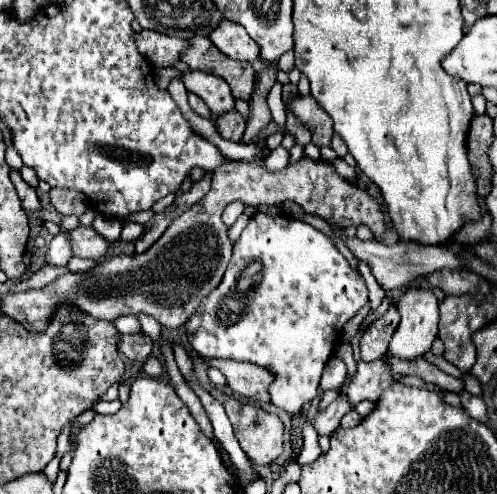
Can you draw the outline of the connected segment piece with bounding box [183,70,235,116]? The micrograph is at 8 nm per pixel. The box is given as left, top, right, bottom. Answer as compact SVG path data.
M191 70L183 74L183 84L187 86L187 90L195 92L215 116L235 110L235 98L225 80L219 80L217 76L211 76L205 72Z

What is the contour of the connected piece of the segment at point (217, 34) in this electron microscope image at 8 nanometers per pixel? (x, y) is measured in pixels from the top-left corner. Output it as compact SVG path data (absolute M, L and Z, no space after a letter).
M223 20L215 32L211 32L211 40L223 54L231 56L233 60L255 62L261 54L259 44L247 34L247 30L239 24L233 24L231 20Z

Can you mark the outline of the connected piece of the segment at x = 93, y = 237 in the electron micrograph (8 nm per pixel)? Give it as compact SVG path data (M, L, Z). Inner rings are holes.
M85 226L71 230L71 238L73 238L75 256L93 258L93 260L103 260L111 252L111 248L117 244L97 234L93 228L85 228Z

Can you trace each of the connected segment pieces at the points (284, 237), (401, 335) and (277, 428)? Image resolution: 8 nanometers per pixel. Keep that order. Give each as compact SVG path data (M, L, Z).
M259 210L235 242L221 284L203 300L199 312L191 316L185 328L191 346L203 358L251 362L275 372L277 378L269 388L271 402L295 416L301 406L317 396L323 368L343 334L343 326L365 304L367 286L361 274L349 266L327 234L303 220Z
M407 290L399 302L397 302L397 310L401 314L401 322L389 342L389 354L401 360L413 360L423 356L425 352L431 350L431 344L437 336L437 322L439 322L439 302L435 298L433 292L429 290Z
M213 388L211 394L213 394L215 400L219 400L223 404L223 408L225 408L225 412L227 412L231 424L233 424L235 436L237 436L243 452L251 460L251 464L255 464L255 466L269 466L269 464L273 464L281 456L281 452L283 452L283 438L285 438L283 422L275 414L269 414L263 408L257 408L257 406L253 406L249 402L237 400L235 396L229 396L229 394L225 394L225 392L217 390L217 388Z

